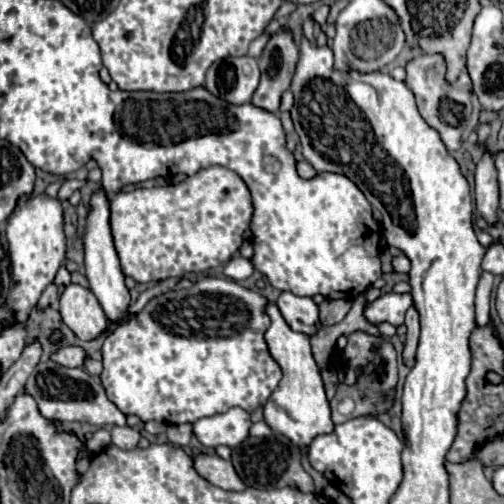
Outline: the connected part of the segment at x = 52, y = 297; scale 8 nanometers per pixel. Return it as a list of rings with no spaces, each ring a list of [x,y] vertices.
[[[48,284],[46,290],[42,292],[40,300],[38,300],[38,306],[40,308],[46,308],[50,302],[56,302],[56,300],[58,300],[58,288],[54,284]]]

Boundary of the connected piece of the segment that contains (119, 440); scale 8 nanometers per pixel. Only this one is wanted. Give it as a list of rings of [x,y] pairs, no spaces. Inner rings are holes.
[[[114,426],[112,428],[112,444],[122,448],[122,450],[132,450],[138,446],[140,440],[140,432],[130,428],[130,426]]]

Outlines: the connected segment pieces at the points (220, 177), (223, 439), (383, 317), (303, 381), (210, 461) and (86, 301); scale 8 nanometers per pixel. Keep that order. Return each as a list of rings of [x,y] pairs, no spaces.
[[[210,166],[194,176],[188,176],[180,184],[164,188],[136,188],[132,192],[118,192],[110,198],[110,224],[114,246],[122,264],[122,272],[132,276],[136,282],[160,282],[166,278],[178,278],[190,272],[204,272],[226,264],[242,246],[244,232],[250,226],[252,202],[250,190],[242,178],[222,166]]]
[[[232,408],[226,414],[200,418],[194,422],[194,436],[206,448],[216,448],[220,444],[236,448],[242,440],[246,440],[250,426],[250,414],[242,408]]]
[[[388,292],[364,308],[364,318],[374,326],[378,326],[382,322],[390,322],[394,326],[400,326],[400,324],[404,324],[404,314],[410,306],[412,306],[410,294]]]
[[[274,302],[266,304],[266,314],[270,318],[270,326],[264,334],[266,344],[270,348],[272,358],[280,364],[284,376],[270,396],[270,400],[264,404],[264,420],[270,424],[272,430],[284,434],[294,444],[302,446],[302,454],[308,452],[308,444],[318,434],[328,434],[334,430],[334,424],[330,420],[330,404],[324,394],[324,384],[318,372],[318,366],[310,352],[310,336],[304,332],[294,332],[286,320],[282,318],[278,306]]]
[[[200,454],[200,456],[194,456],[194,466],[198,470],[198,474],[202,478],[206,478],[208,482],[212,482],[214,486],[218,488],[224,488],[224,490],[244,490],[246,484],[242,484],[242,480],[238,478],[238,474],[234,472],[234,466],[232,462],[228,460],[222,460],[220,456],[208,456],[208,454]]]
[[[68,284],[60,294],[60,314],[64,324],[82,340],[98,338],[108,324],[96,296],[80,284]]]

